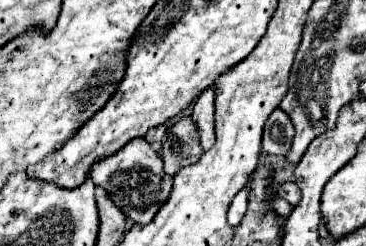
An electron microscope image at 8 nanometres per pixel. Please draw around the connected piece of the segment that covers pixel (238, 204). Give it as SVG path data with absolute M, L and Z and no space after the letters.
M251 180L245 184L245 188L239 190L239 194L233 198L231 202L231 208L229 208L229 224L231 226L237 226L241 222L241 218L245 216L247 212L247 198L249 198L249 192L251 192Z

